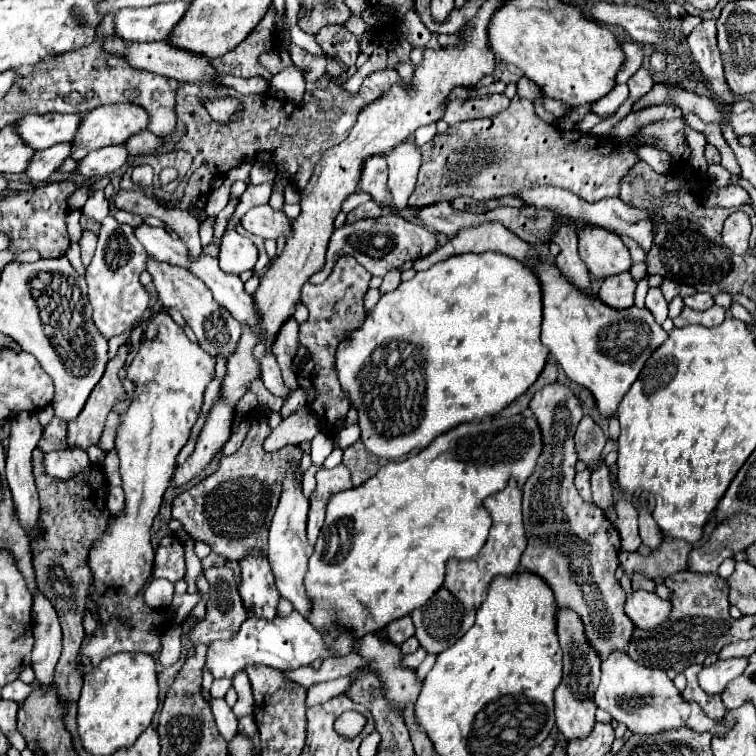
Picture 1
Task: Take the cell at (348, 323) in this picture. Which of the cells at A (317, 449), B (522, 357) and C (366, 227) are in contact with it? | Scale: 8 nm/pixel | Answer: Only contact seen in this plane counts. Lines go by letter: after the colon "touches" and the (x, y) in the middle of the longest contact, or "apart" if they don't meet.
A: touches (326, 432)
B: touches (335, 358)
C: touches (335, 264)

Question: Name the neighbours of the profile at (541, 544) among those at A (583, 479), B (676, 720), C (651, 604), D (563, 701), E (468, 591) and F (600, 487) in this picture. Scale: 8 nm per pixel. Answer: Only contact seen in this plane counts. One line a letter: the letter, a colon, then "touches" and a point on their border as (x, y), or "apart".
A: touches (578, 491)
B: touches (615, 650)
C: touches (627, 615)
D: touches (584, 629)
E: touches (523, 527)
F: touches (597, 506)

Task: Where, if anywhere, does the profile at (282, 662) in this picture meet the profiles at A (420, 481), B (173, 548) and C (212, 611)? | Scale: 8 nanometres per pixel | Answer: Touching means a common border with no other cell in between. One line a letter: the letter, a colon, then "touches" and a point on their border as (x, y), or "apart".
A: touches (312, 625)
B: apart
C: touches (229, 636)

